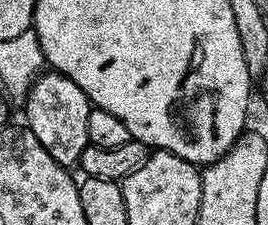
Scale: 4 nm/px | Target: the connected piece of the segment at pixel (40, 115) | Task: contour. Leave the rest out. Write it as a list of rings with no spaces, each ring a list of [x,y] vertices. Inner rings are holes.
[[[46,71],[30,87],[30,92],[24,98],[26,104],[25,128],[40,139],[40,147],[56,159],[56,163],[67,167],[77,166],[80,155],[84,155],[88,139],[88,115],[92,108],[90,100],[63,73]]]

